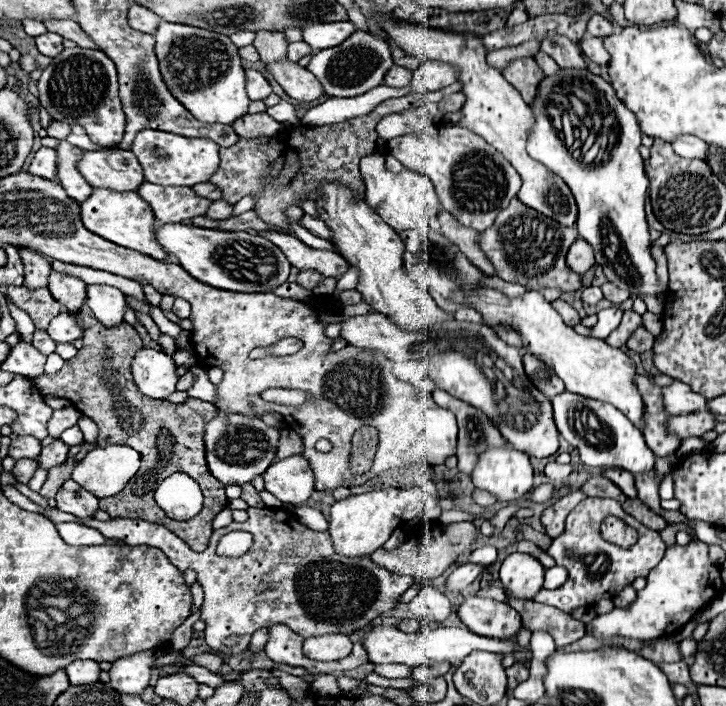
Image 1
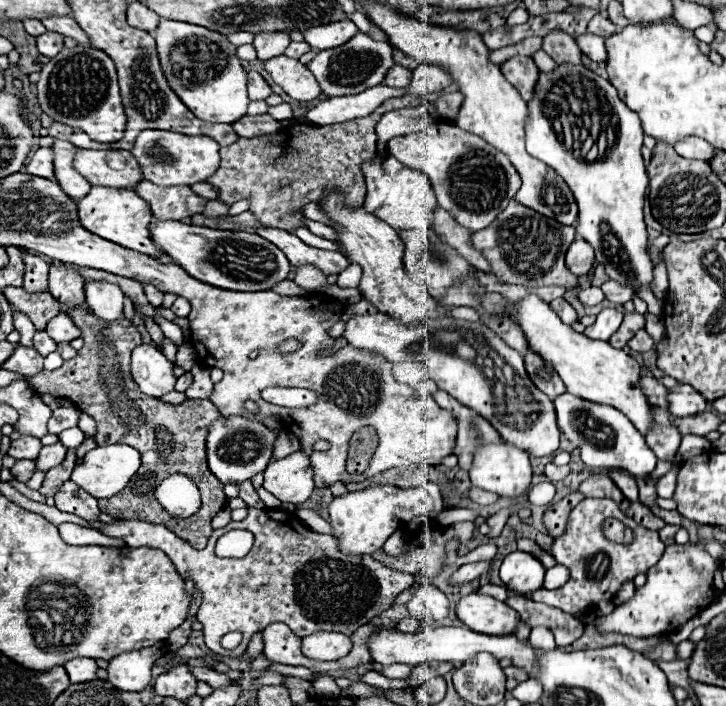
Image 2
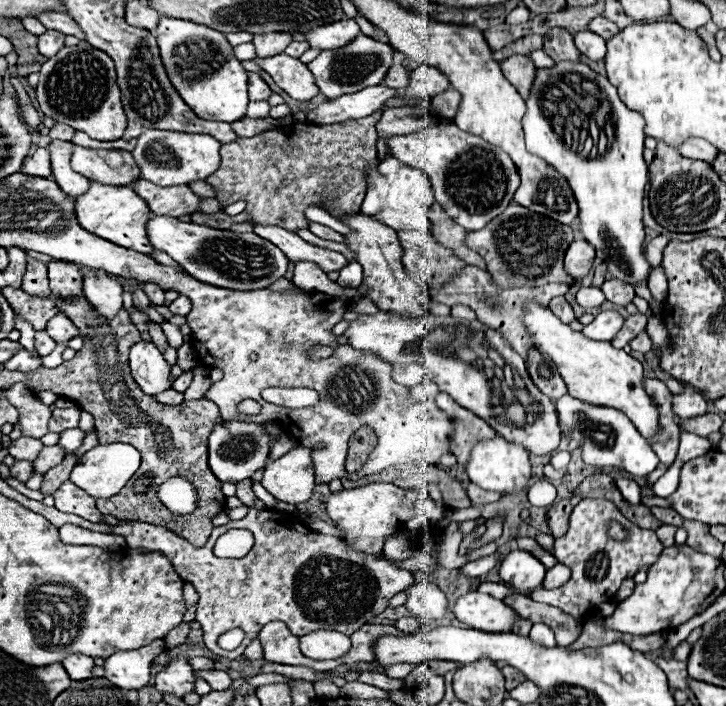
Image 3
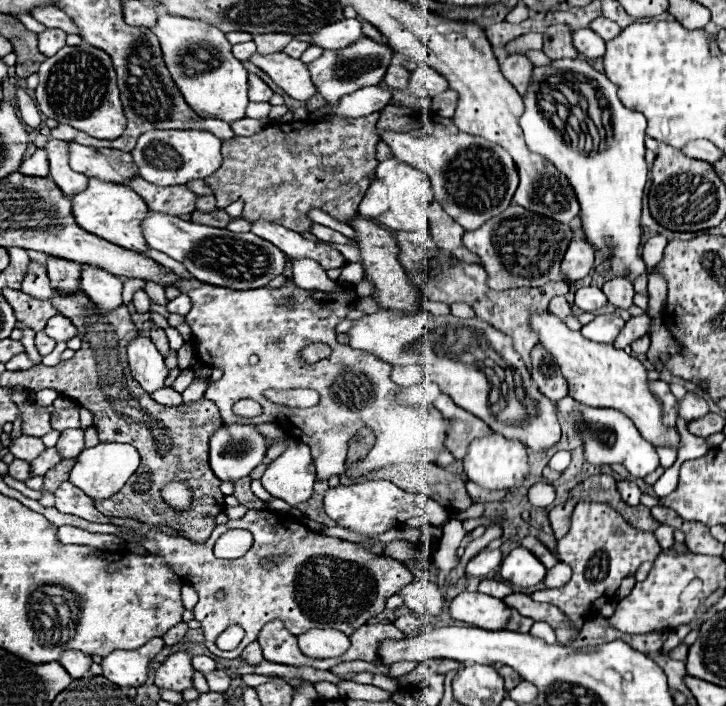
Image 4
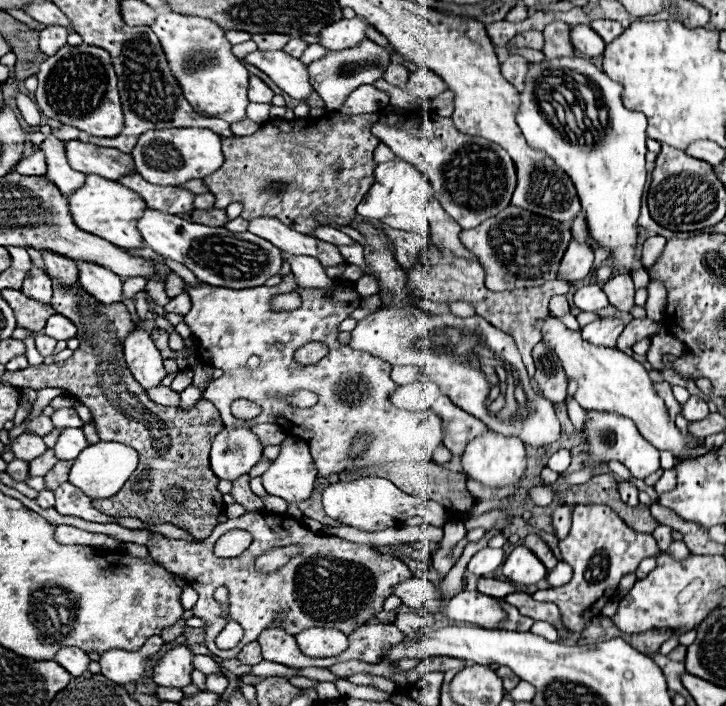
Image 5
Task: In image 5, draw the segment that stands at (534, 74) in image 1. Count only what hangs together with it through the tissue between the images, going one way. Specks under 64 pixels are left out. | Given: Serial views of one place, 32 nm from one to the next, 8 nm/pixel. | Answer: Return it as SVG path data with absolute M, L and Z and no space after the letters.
M508 56L502 62L502 76L506 76L508 82L516 90L522 90L522 84L526 78L526 68L528 68L528 60L522 60L522 56Z

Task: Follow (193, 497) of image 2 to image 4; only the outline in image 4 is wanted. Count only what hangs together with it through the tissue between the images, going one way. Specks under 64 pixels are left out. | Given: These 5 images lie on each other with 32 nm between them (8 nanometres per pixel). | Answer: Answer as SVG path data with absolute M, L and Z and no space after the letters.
M172 482L166 488L162 488L161 496L172 508L178 508L178 510L190 508L190 502L192 501L190 488L182 482Z

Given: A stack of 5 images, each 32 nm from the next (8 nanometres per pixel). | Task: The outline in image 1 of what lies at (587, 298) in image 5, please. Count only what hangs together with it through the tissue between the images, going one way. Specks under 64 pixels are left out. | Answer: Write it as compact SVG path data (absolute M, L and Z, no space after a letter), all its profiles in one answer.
M590 286L590 288L584 288L584 290L582 290L582 302L584 302L584 304L594 306L594 304L598 304L602 298L604 298L604 296L602 296L602 290L600 290L598 286Z

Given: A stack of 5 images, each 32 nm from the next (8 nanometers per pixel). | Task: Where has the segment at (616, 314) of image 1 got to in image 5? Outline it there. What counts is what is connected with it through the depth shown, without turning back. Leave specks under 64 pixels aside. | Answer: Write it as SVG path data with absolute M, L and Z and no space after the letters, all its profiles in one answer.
M602 318L596 322L590 322L588 326L582 328L582 338L590 344L596 346L606 346L606 348L616 348L616 340L622 334L624 322L618 318Z

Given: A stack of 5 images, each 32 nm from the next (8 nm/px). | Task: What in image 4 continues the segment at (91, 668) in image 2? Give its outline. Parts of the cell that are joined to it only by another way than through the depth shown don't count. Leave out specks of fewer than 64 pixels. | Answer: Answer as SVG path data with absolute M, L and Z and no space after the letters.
M64 650L60 654L58 662L66 668L66 672L70 672L72 678L78 678L78 676L84 676L90 670L92 658L86 656L84 652L80 652L80 650Z

